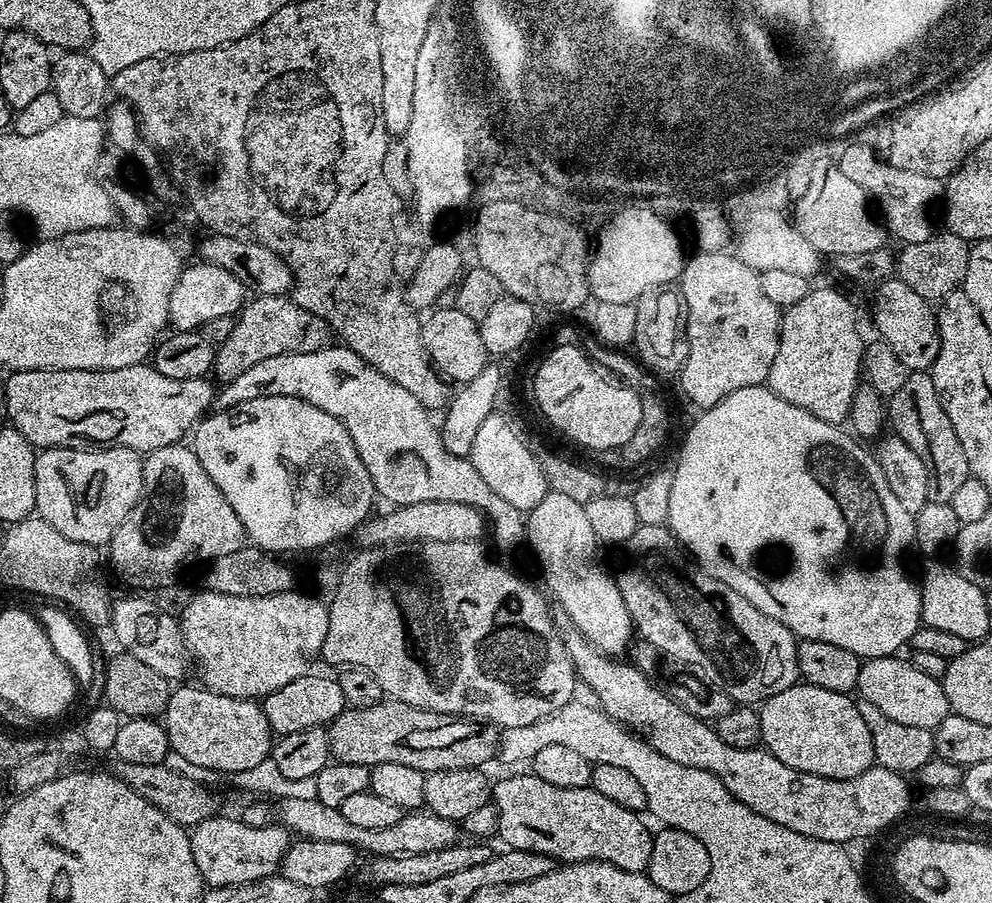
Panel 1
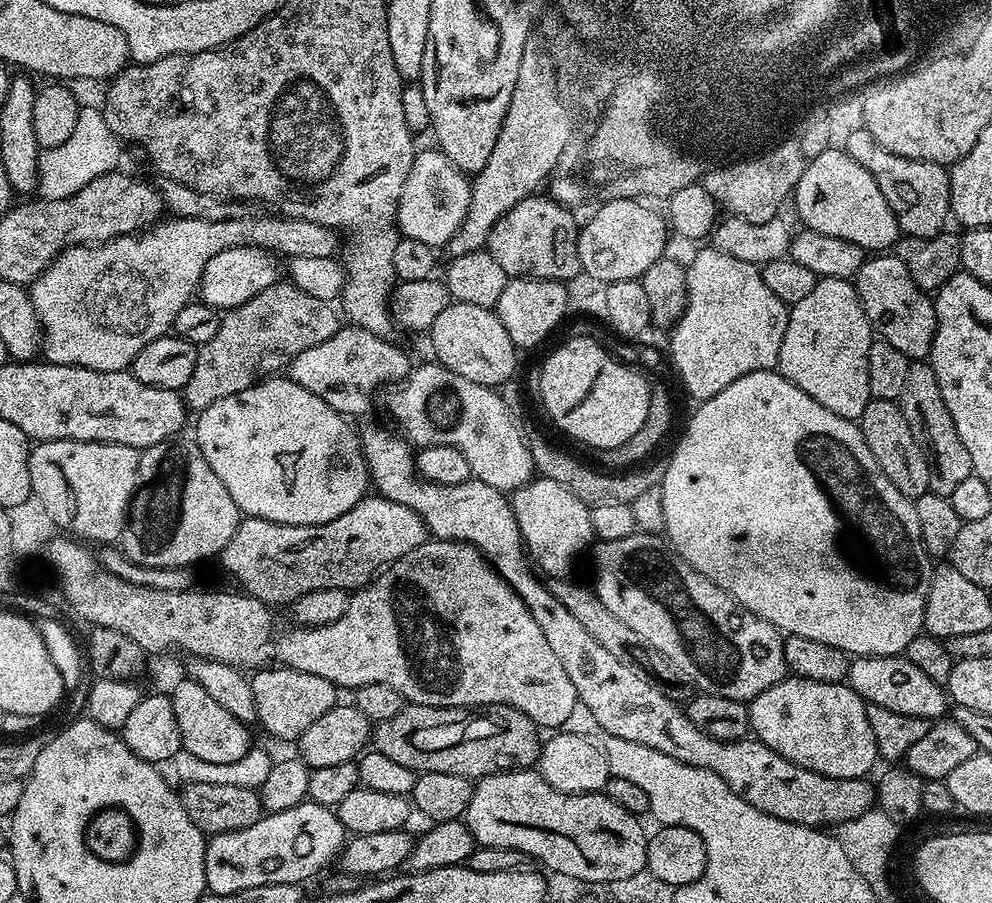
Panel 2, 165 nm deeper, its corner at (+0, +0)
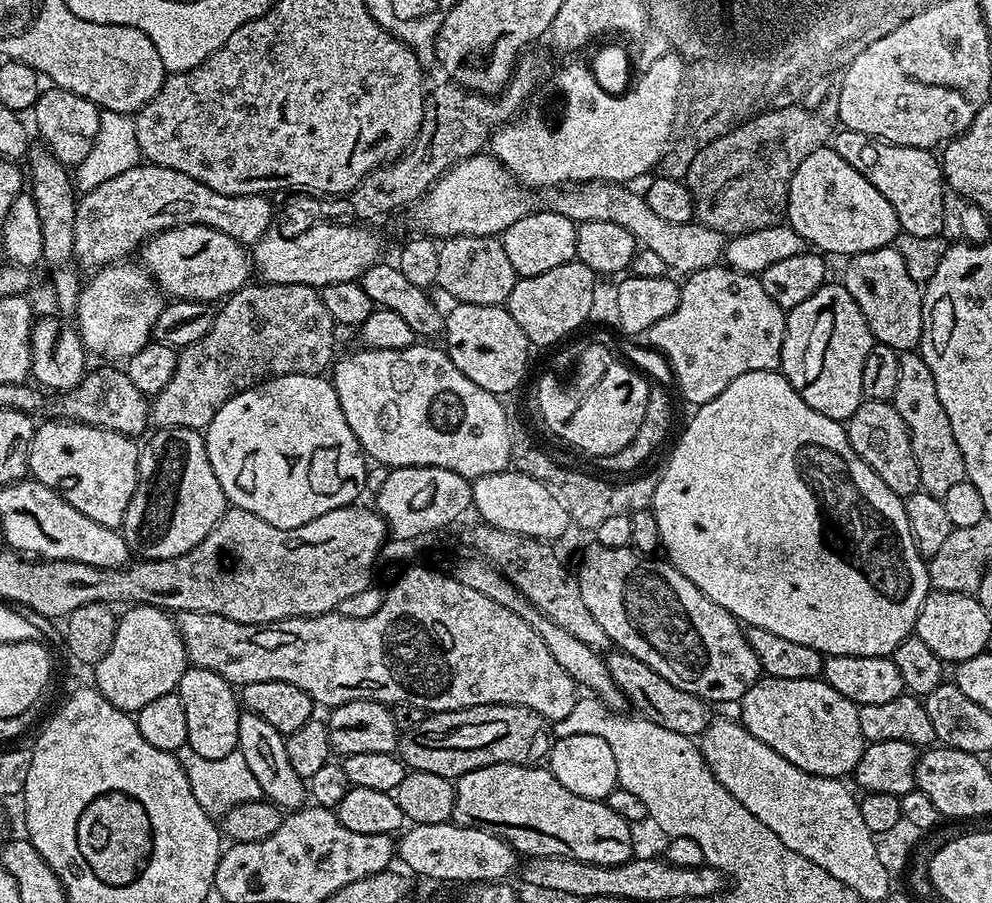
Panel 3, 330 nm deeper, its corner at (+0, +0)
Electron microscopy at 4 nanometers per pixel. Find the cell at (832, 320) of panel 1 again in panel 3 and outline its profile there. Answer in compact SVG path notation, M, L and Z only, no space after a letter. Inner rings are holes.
M824 283L806 302L794 306L784 322L784 341L780 351L779 371L818 414L848 421L865 399L862 390L862 365L873 346L872 331L850 298L843 283Z

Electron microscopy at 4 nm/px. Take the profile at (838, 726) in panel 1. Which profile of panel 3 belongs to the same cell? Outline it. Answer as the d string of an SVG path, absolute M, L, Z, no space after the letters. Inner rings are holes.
M764 676L738 701L738 720L766 746L810 774L844 778L855 773L866 741L858 726L858 706L823 679L795 680Z

